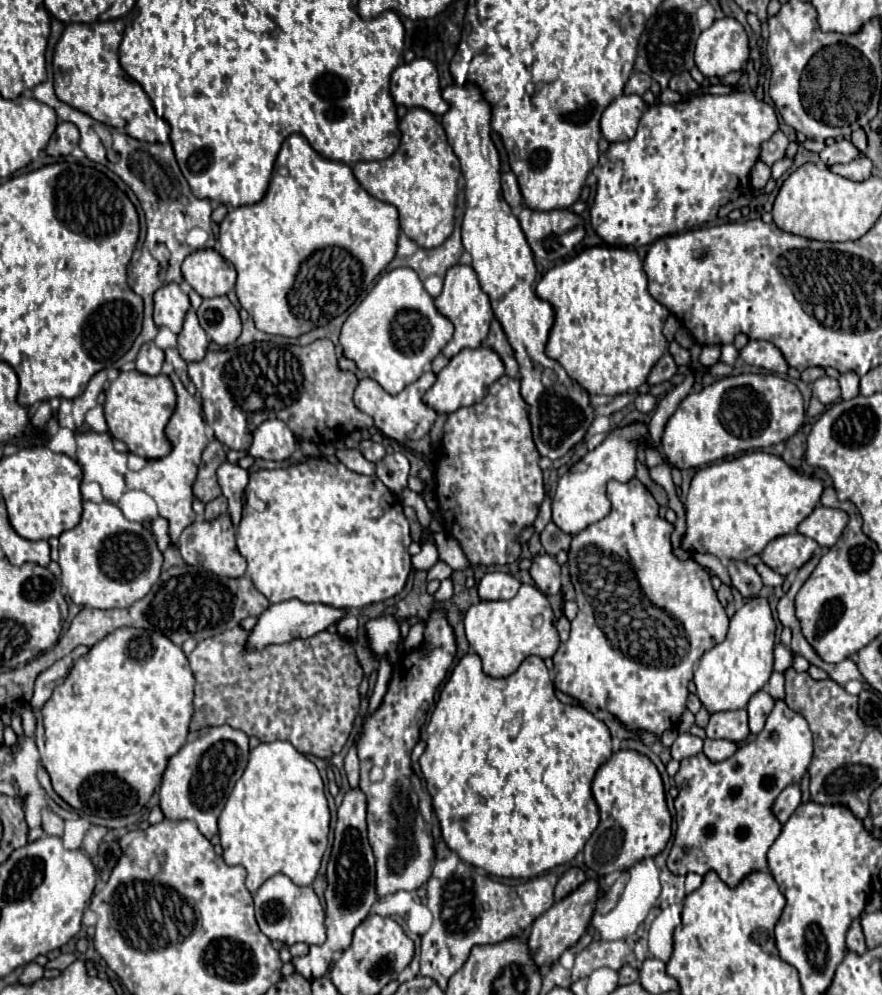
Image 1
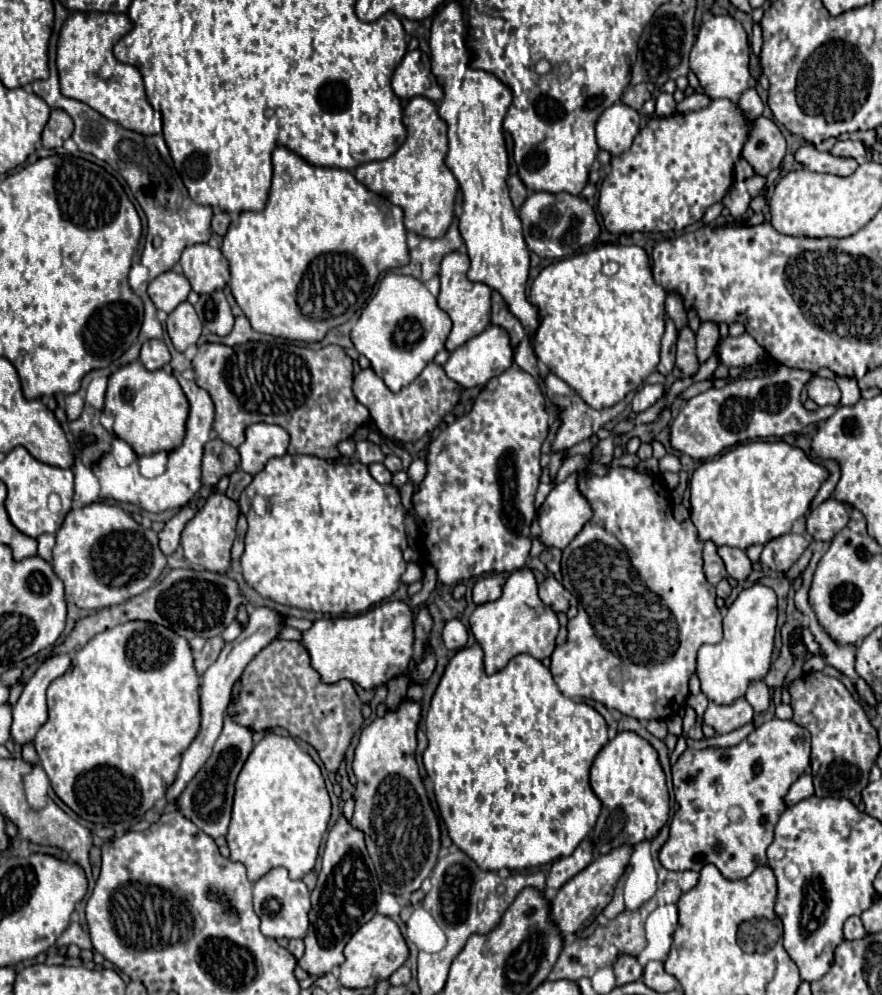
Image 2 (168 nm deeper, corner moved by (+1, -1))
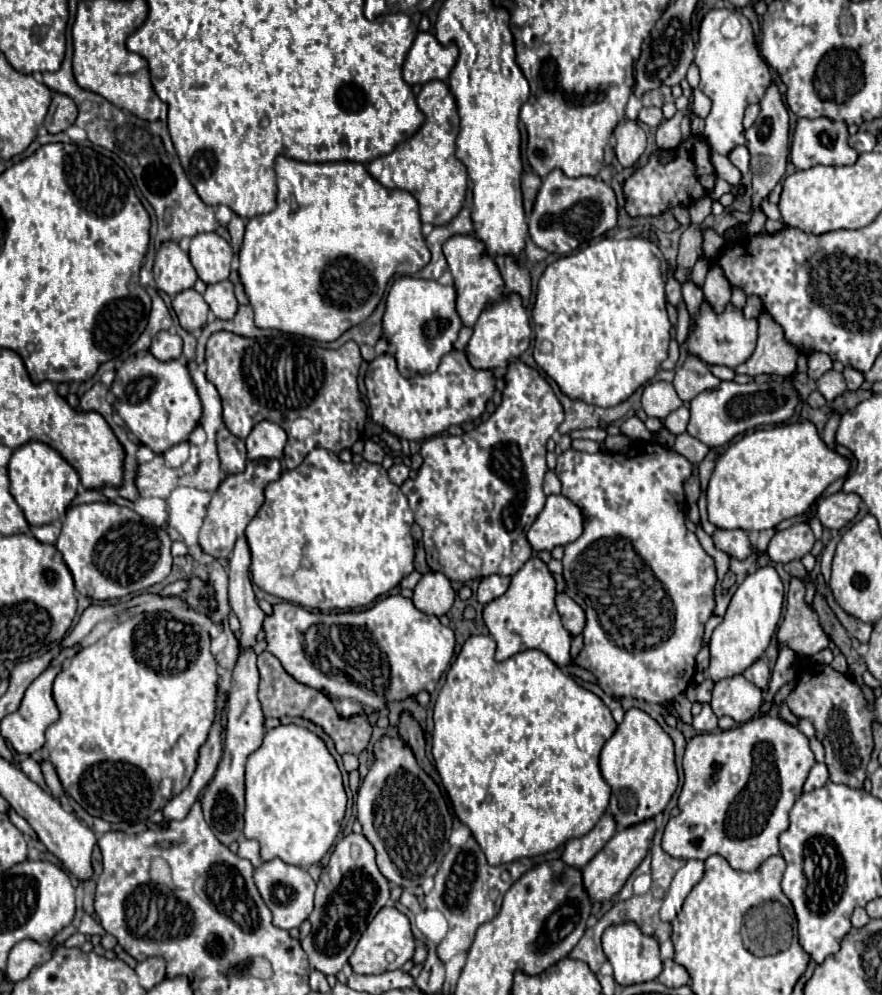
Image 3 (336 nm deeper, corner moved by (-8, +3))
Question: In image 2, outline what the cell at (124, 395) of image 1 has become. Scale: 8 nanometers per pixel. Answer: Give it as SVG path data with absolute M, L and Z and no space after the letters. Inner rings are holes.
M132 361L108 377L102 413L112 417L114 435L124 439L136 451L136 455L154 455L160 451L170 453L178 449L184 441L188 409L188 399L180 383L166 369L148 371L140 361Z

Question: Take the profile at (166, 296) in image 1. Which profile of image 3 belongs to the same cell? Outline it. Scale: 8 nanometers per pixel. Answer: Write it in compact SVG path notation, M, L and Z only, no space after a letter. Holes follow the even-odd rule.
M173 241L163 243L157 251L155 265L153 265L155 285L169 297L175 297L177 293L191 289L197 281L197 273L187 257L187 253L181 251L181 247Z

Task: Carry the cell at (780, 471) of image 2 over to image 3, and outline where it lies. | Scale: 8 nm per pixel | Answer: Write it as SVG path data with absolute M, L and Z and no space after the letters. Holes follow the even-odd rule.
M813 423L779 425L771 429L759 429L747 433L743 439L729 445L729 449L717 459L709 489L707 489L707 515L709 521L719 529L743 529L743 531L763 531L773 529L785 519L799 517L807 513L811 503L839 477L849 471L849 461L839 453L831 451L819 437Z

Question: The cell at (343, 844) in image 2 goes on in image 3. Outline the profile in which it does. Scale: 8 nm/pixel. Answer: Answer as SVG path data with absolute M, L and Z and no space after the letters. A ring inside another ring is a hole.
M361 833L345 835L337 845L329 859L329 865L323 869L321 879L317 883L315 893L315 909L309 917L313 929L311 935L301 941L309 965L321 973L335 975L349 961L351 953L367 923L385 907L389 899L389 883L381 875L375 863L375 849Z

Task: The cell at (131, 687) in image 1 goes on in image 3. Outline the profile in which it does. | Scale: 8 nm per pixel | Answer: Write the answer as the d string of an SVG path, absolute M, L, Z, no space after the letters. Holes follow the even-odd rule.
M139 613L129 617L127 621L115 625L105 637L97 643L83 647L69 665L55 677L53 683L53 699L61 711L59 721L55 721L45 731L45 747L49 751L49 761L57 769L61 785L67 795L71 795L89 815L105 819L109 823L141 823L147 821L155 811L163 809L167 801L171 801L177 793L181 793L195 771L195 761L199 747L207 741L207 733L215 719L215 695L217 695L217 663L209 651L209 635L189 619L175 619L171 613Z

